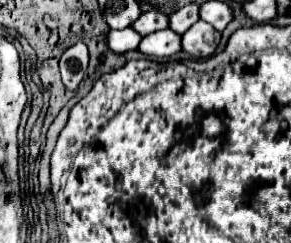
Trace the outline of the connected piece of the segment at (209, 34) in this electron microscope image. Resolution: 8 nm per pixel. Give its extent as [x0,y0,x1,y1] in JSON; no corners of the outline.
[182,20,220,60]

